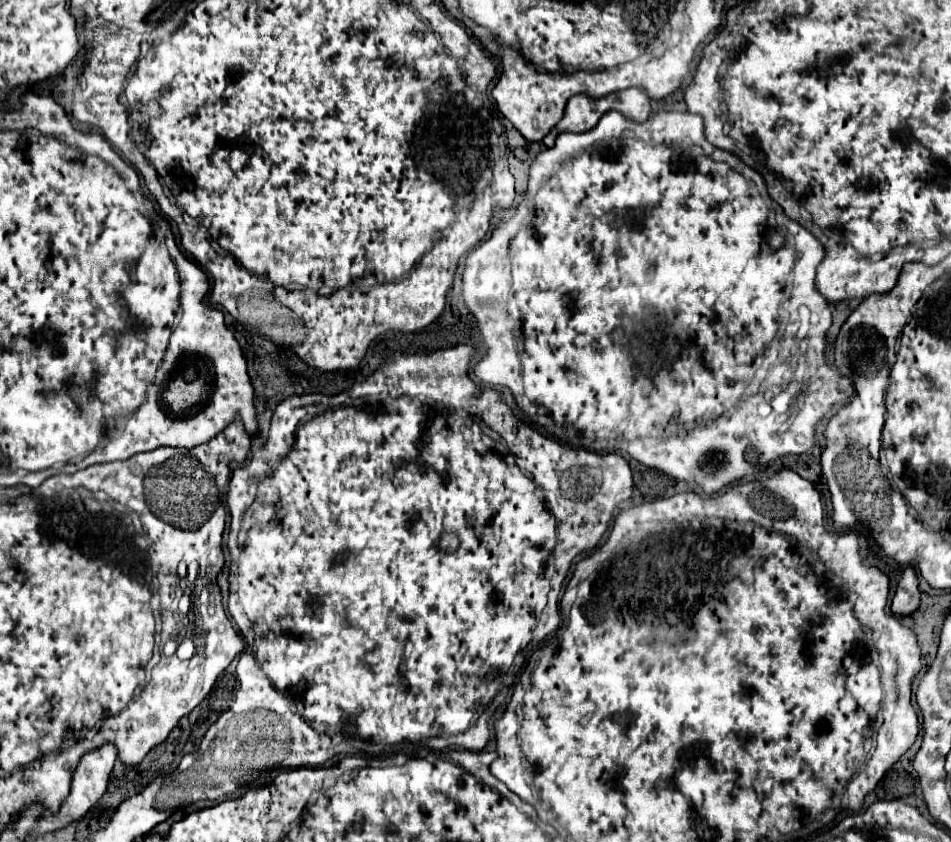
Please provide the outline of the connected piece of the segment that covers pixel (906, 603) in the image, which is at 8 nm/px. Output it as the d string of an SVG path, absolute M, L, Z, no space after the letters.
M906 568L902 578L900 578L900 584L898 584L898 590L896 590L896 596L892 600L890 610L896 616L908 616L908 614L914 614L918 610L918 606L920 606L918 578L916 578L912 568Z

